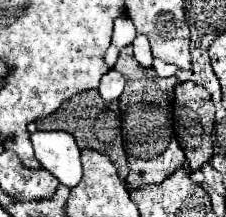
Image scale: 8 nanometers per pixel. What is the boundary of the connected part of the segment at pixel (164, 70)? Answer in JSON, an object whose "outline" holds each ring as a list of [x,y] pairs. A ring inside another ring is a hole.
{"outline":[[[155,58],[155,60],[153,60],[153,70],[157,72],[159,78],[167,78],[167,76],[173,76],[179,68],[177,68],[177,66],[169,66],[169,64],[165,64],[163,60],[157,60],[157,58]]]}

